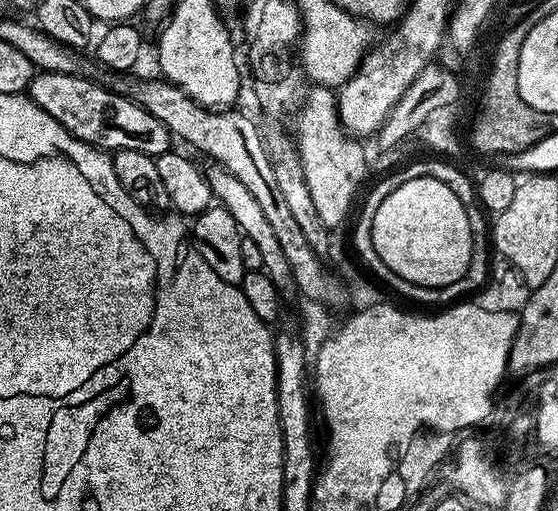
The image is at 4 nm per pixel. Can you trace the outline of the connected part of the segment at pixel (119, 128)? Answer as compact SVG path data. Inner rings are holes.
M41 71L33 74L26 94L38 106L46 109L46 113L50 113L50 117L54 117L54 121L58 121L58 125L65 127L75 139L98 147L105 153L134 149L138 153L157 157L173 150L174 136L166 125L162 125L162 121L158 121L158 117L151 115L127 94L113 91L107 86L99 87L82 76L80 73L67 75Z

